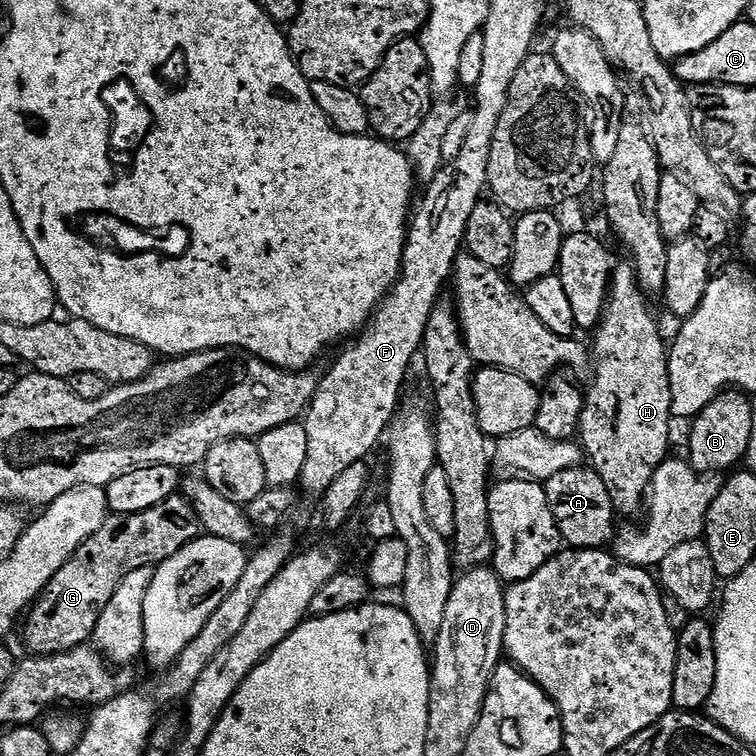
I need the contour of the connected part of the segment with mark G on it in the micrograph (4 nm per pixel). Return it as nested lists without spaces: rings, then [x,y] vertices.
[[[183,495],[172,496],[164,504],[150,506],[150,510],[142,510],[134,514],[112,514],[102,526],[102,530],[95,532],[82,546],[78,546],[76,553],[71,556],[66,566],[54,574],[47,588],[40,593],[38,599],[31,605],[28,618],[28,629],[24,632],[24,640],[28,643],[28,652],[34,656],[53,656],[62,654],[66,650],[83,648],[91,641],[92,632],[96,628],[98,618],[102,618],[102,610],[106,610],[106,602],[114,598],[114,590],[133,570],[152,568],[164,560],[169,560],[178,550],[186,547],[190,541],[201,535],[202,527],[192,508],[192,503],[185,500]]]

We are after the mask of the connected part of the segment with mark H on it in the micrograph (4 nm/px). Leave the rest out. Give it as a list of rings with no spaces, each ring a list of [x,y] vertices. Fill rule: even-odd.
[[[617,263],[612,273],[612,283],[608,289],[608,303],[604,306],[604,315],[601,316],[599,324],[594,329],[596,335],[596,348],[594,344],[594,368],[596,364],[596,373],[592,376],[592,385],[586,388],[584,397],[584,409],[582,410],[582,418],[580,419],[580,430],[578,433],[579,443],[582,445],[587,463],[593,472],[598,474],[598,478],[602,478],[602,482],[606,482],[606,490],[610,494],[610,502],[612,503],[612,511],[617,517],[620,516],[636,516],[641,515],[642,509],[646,504],[648,495],[648,487],[652,485],[654,474],[658,470],[658,466],[663,460],[669,459],[668,439],[672,436],[672,423],[674,417],[672,414],[672,395],[670,394],[670,374],[668,373],[668,348],[666,340],[660,337],[660,324],[656,321],[656,316],[652,313],[649,297],[646,295],[640,283],[636,280],[636,271],[633,270],[631,263]]]

